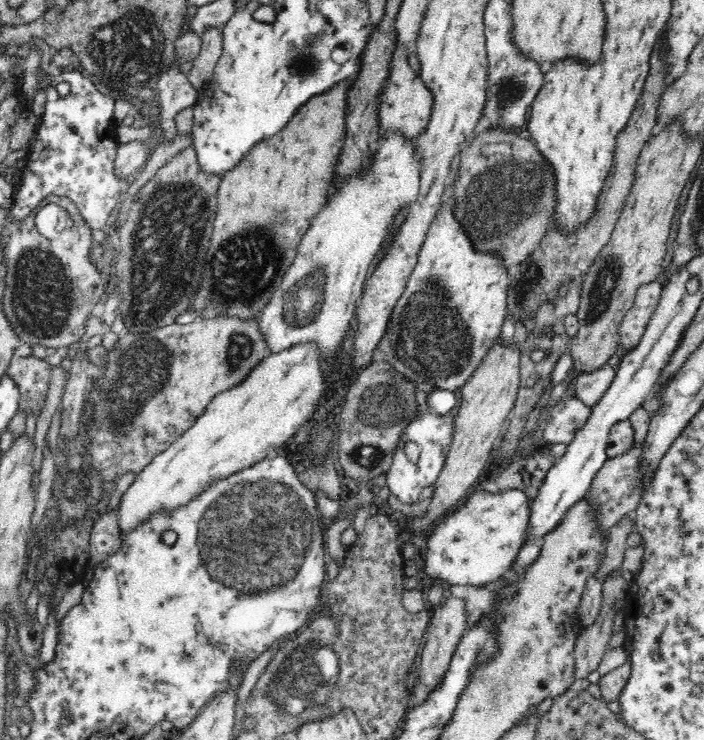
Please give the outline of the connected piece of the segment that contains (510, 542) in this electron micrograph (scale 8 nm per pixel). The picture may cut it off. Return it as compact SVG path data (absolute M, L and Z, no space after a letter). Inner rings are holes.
M519 488L507 491L479 491L459 507L458 512L447 517L435 528L427 542L427 572L434 580L442 580L453 587L484 585L502 577L511 570L528 544L532 543L533 499Z

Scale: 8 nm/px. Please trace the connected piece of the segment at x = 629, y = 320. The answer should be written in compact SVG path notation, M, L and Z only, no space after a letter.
M656 281L638 286L630 311L622 318L619 334L627 350L635 348L658 307L662 285Z

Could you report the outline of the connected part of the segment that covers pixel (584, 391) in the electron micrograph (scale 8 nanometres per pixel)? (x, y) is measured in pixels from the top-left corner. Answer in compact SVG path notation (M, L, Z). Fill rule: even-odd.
M604 364L598 371L590 372L577 381L577 397L583 400L588 406L596 404L608 387L614 381L617 368Z

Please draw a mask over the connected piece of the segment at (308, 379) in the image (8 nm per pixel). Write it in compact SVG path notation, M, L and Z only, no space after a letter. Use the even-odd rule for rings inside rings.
M292 347L278 355L269 354L244 383L210 401L194 424L168 446L158 452L154 458L134 478L134 482L126 488L116 508L116 521L122 539L132 534L156 518L169 518L170 515L188 507L194 499L205 494L214 484L246 468L253 467L270 456L276 448L285 444L296 432L297 428L307 422L319 406L323 395L323 368L319 363L318 351L314 347Z

